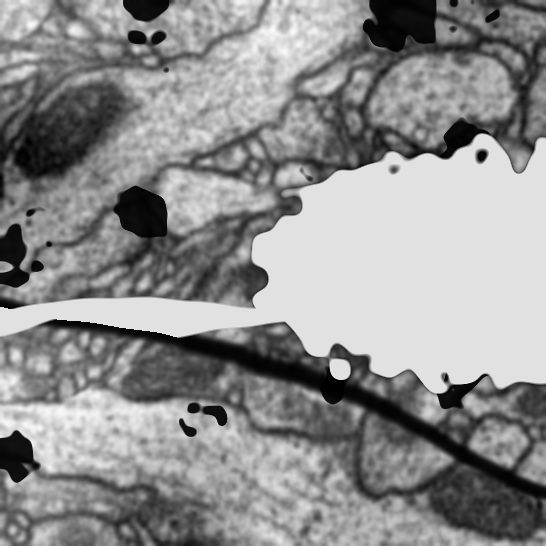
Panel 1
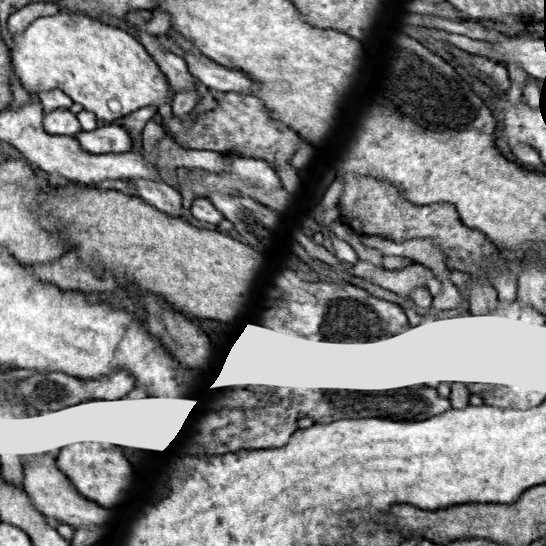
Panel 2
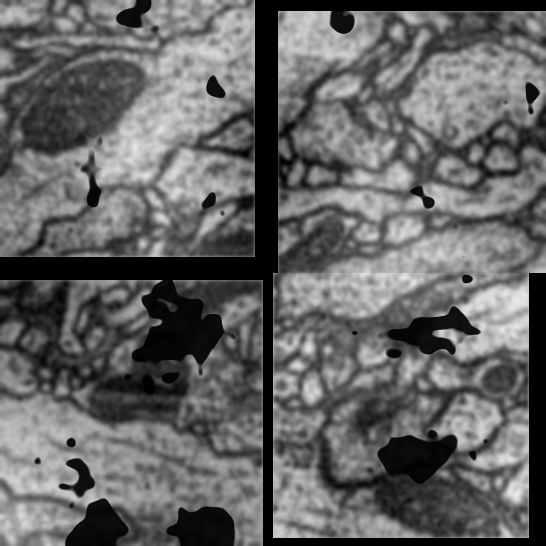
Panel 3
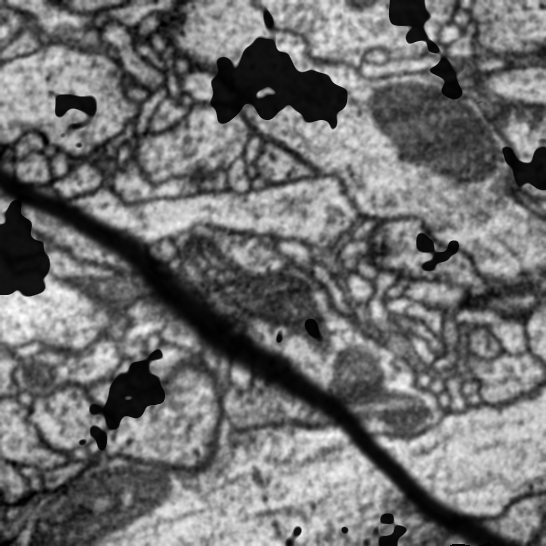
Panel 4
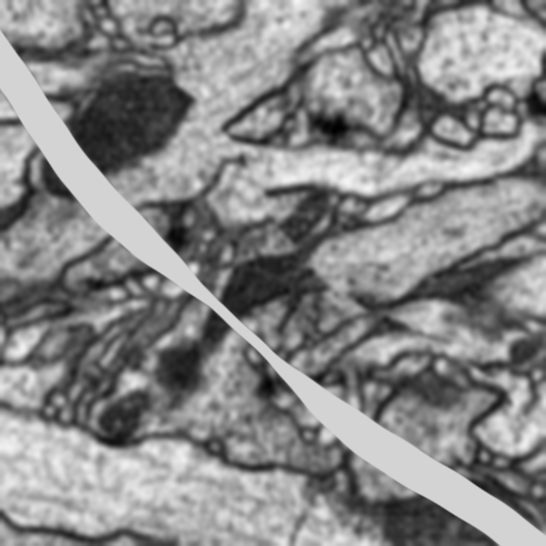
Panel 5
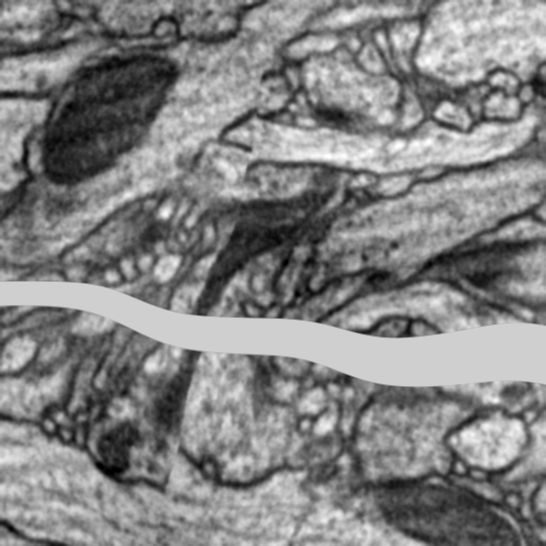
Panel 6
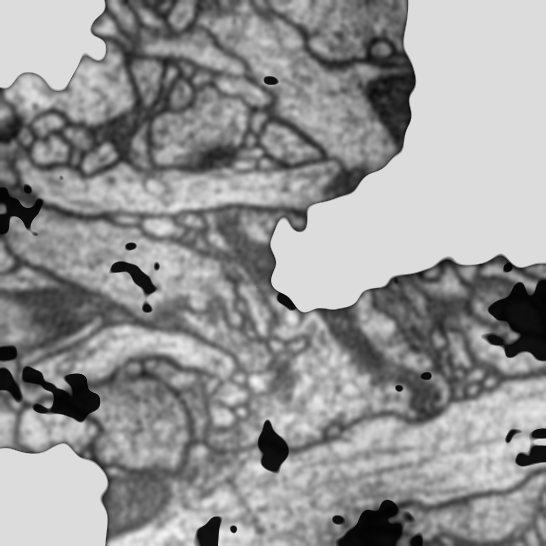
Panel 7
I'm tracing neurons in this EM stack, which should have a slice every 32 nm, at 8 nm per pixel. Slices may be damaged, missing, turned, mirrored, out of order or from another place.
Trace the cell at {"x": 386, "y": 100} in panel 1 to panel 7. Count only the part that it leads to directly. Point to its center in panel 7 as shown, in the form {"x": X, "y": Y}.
{"x": 85, "y": 79}

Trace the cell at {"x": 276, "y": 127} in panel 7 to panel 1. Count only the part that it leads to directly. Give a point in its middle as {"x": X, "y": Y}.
{"x": 232, "y": 160}

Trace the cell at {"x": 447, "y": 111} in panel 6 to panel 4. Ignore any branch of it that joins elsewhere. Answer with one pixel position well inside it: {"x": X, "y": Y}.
{"x": 83, "y": 179}

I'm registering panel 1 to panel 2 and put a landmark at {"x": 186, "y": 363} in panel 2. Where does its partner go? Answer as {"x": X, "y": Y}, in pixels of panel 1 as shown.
{"x": 410, "y": 390}

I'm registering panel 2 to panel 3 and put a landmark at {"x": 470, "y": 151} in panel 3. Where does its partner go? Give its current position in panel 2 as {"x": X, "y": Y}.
{"x": 93, "y": 119}

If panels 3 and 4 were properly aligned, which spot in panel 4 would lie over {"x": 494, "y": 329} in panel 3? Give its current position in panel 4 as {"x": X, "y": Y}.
{"x": 45, "y": 321}

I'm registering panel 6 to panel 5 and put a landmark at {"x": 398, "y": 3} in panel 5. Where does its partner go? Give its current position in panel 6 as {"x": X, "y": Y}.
{"x": 390, "y": 3}

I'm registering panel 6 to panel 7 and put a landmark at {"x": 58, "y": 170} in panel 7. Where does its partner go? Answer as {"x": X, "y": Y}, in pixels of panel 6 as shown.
{"x": 494, "y": 125}

